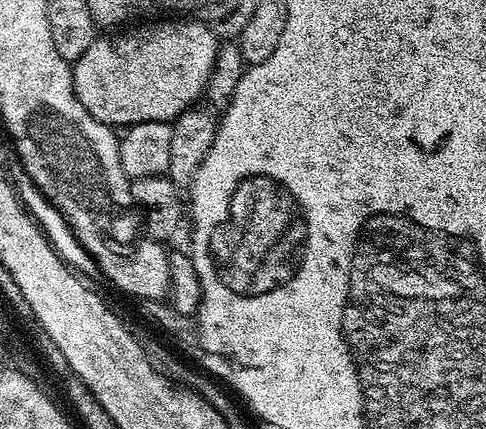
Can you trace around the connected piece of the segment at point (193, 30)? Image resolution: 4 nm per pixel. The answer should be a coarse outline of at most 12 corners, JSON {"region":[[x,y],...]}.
{"region":[[160,18],[71,65],[109,126],[172,122],[205,95],[218,37]]}

